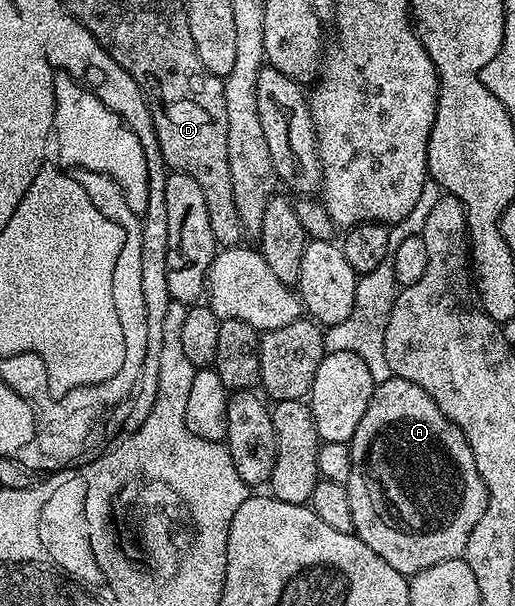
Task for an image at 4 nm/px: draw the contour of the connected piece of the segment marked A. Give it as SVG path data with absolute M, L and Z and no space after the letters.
M396 378L376 385L367 414L363 414L363 422L359 422L348 445L351 478L347 478L345 489L351 502L351 518L355 518L355 534L362 542L407 578L427 566L464 557L467 538L471 538L475 522L483 515L489 495L479 470L475 470L475 454L471 454L471 446L463 438L463 430L435 406L422 388Z

